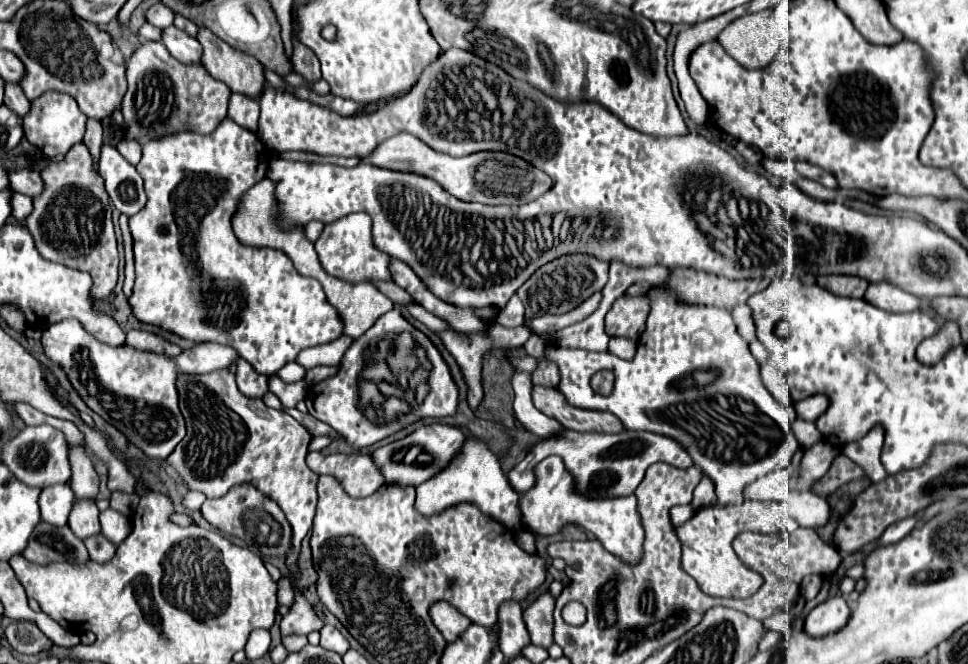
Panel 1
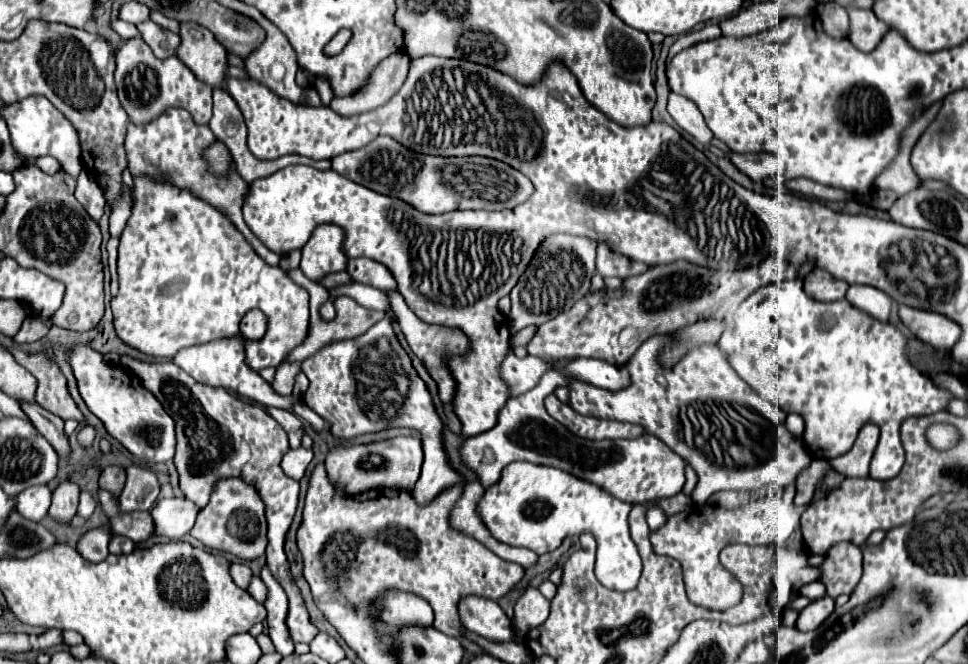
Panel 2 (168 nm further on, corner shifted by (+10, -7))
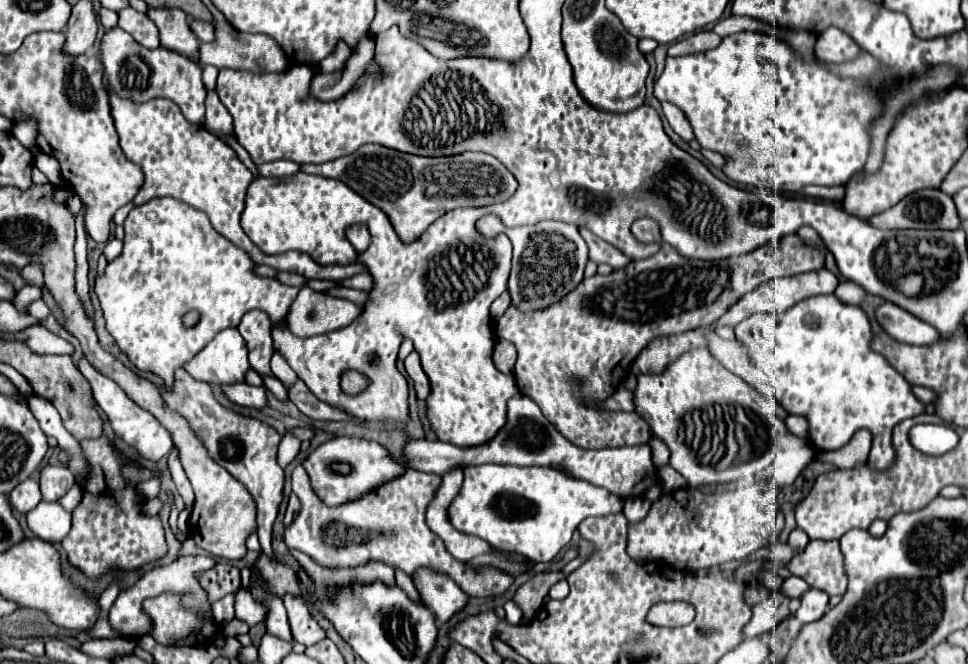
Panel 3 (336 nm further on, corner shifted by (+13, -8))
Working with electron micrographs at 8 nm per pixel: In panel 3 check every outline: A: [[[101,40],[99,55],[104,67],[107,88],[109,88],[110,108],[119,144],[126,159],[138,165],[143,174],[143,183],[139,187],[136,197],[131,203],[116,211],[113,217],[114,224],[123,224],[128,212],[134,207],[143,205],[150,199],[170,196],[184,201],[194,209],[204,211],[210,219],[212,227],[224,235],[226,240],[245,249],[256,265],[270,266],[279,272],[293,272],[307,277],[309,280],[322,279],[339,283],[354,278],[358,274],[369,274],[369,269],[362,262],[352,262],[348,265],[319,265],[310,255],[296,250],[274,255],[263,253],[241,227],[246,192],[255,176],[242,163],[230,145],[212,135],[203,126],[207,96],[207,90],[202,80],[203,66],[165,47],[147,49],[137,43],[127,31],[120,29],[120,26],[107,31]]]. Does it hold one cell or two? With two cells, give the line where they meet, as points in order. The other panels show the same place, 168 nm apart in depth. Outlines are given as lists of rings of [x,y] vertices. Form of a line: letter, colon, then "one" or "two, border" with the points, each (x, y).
A: two, border (109, 91), (136, 103), (158, 97), (169, 98), (189, 122), (202, 124)

